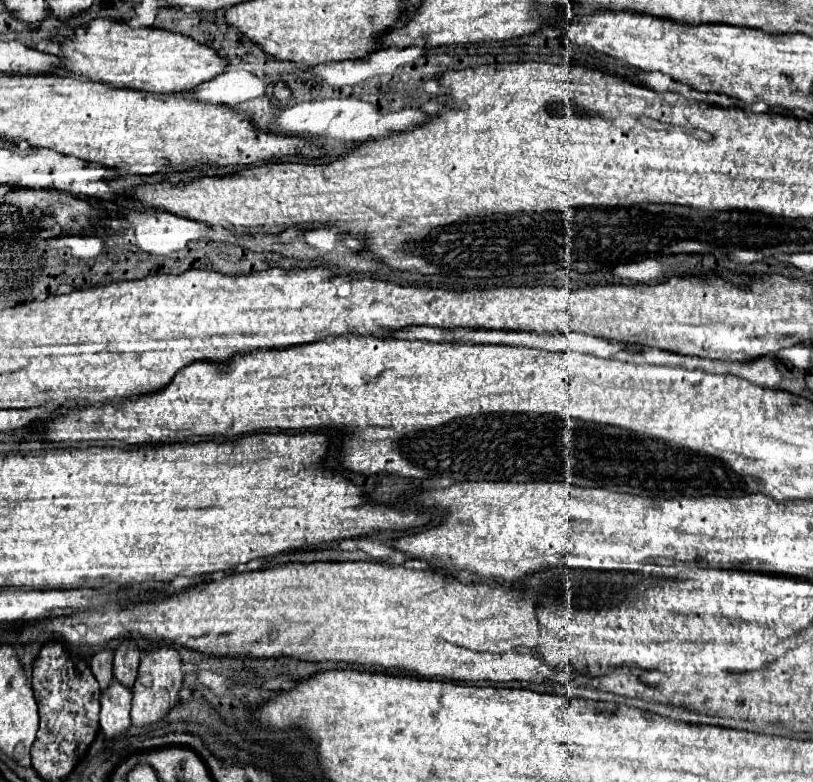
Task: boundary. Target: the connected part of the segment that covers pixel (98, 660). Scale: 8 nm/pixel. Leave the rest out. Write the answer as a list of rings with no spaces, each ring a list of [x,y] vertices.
[[[99,651],[97,655],[93,655],[91,659],[91,671],[101,687],[101,691],[105,691],[105,687],[109,687],[109,681],[113,681],[113,651]]]

